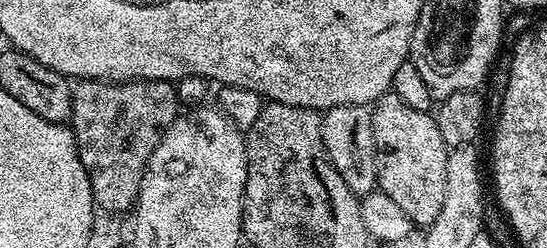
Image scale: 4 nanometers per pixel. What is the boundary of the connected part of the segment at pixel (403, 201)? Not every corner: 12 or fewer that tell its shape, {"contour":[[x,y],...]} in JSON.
{"contour":[[372,103],[377,185],[418,227],[439,216],[448,156],[432,113]]}

